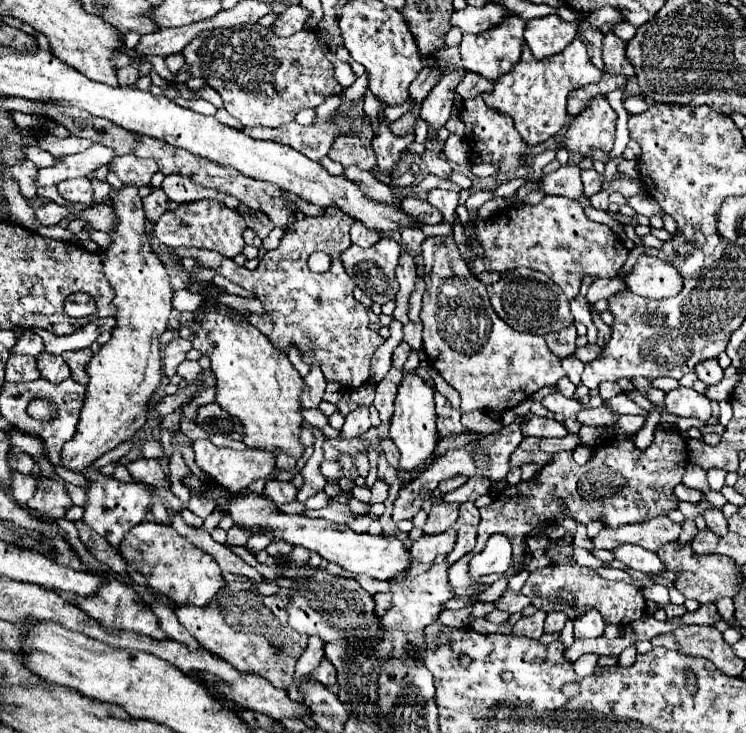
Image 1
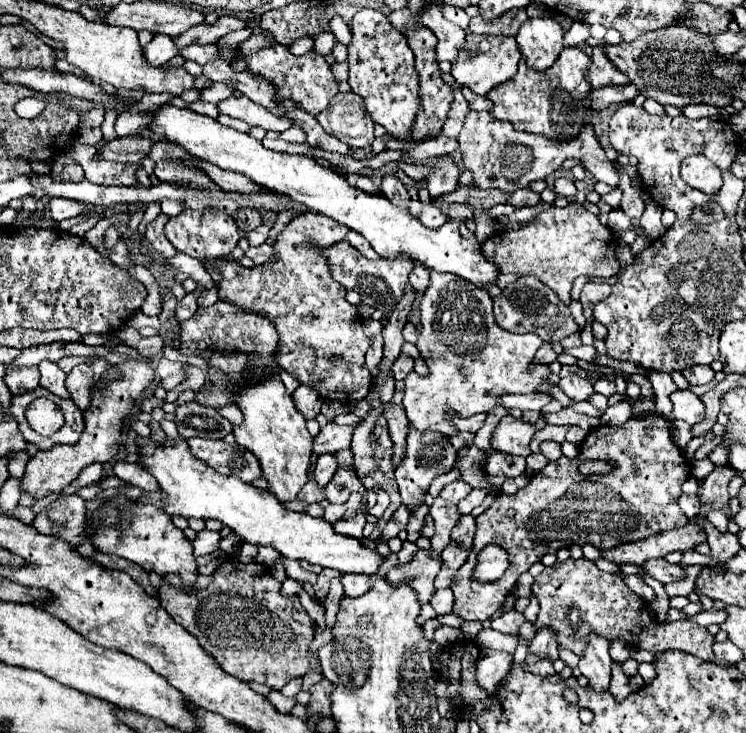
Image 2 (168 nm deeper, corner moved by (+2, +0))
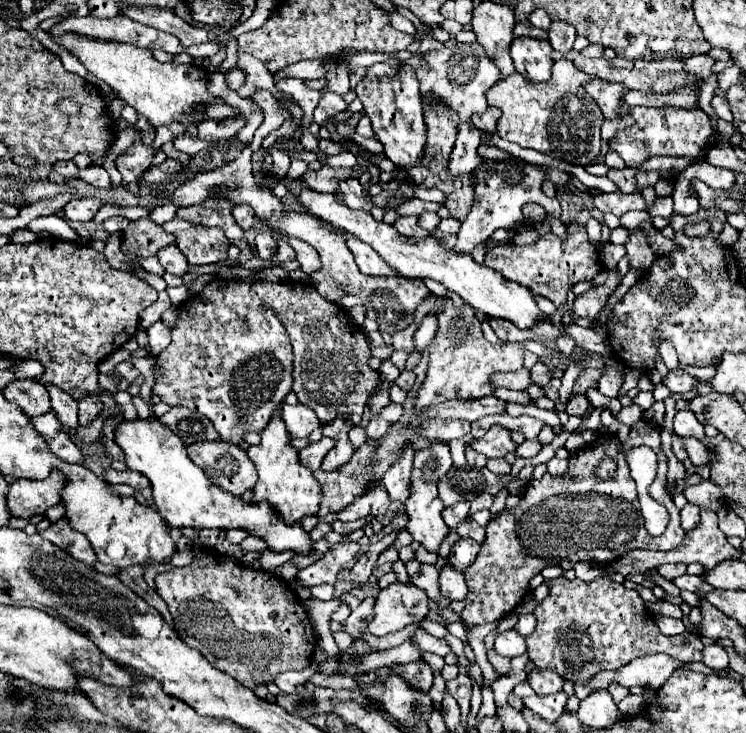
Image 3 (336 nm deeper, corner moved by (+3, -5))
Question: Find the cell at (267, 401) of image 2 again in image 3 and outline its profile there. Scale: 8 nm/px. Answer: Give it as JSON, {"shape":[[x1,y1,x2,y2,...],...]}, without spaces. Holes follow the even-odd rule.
{"shape":[[280,411,270,417,268,425,260,431,260,437,262,439,258,445,246,449,258,471,258,483,254,487,252,501,268,501,276,505,276,511,284,517,284,521,300,521,304,515,316,515,320,505,320,485,312,471,300,463,300,451,292,447,292,437,286,431]]}

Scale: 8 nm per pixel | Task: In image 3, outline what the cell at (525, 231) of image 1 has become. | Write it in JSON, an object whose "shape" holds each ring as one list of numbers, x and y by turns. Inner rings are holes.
{"shape":[[572,223,568,227,566,239,560,239,550,231,546,235,540,235,540,239,534,241,534,245,524,245,524,247,496,245,492,251,486,253,484,265,496,269,500,275,504,275,504,279,520,283,532,289,536,295,550,299,556,307,566,305,568,289,574,283,592,281,598,273,604,271,598,247,588,239,586,227,582,223]]}

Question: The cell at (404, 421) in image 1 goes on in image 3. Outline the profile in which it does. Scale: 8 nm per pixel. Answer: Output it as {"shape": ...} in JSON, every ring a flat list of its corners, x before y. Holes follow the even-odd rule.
{"shape":[[446,443,430,445,428,449,420,449,414,455,414,467,412,467,412,479,410,479,410,495,404,501,406,517,408,517,406,529,412,533,412,537,416,541,420,541,430,551,438,551,442,539,448,533,448,525,440,517,440,511,444,509,444,505,442,505,440,497,438,497,438,481,450,469,452,469,452,457,450,457,450,449,448,449]]}

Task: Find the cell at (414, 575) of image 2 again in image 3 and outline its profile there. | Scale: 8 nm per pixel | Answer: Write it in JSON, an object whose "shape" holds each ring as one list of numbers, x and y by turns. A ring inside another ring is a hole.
{"shape":[[392,583,376,597,370,633,376,637,398,631,428,615,428,595,412,583]]}

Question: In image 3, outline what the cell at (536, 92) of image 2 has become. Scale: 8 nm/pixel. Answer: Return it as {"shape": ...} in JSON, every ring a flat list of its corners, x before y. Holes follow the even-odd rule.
{"shape":[[560,59,552,67,550,81,532,83,520,73,498,81,488,93,488,105,500,107,502,117,498,119,498,133,506,141,514,141,520,147,530,147,566,163,588,165,600,155,600,127,604,115,594,101,586,101,584,81,592,77,582,73,572,61]]}

